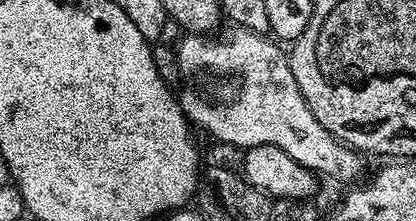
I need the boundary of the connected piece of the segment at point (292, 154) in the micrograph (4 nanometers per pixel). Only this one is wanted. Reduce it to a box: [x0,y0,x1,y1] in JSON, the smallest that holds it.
[176,30,365,180]

